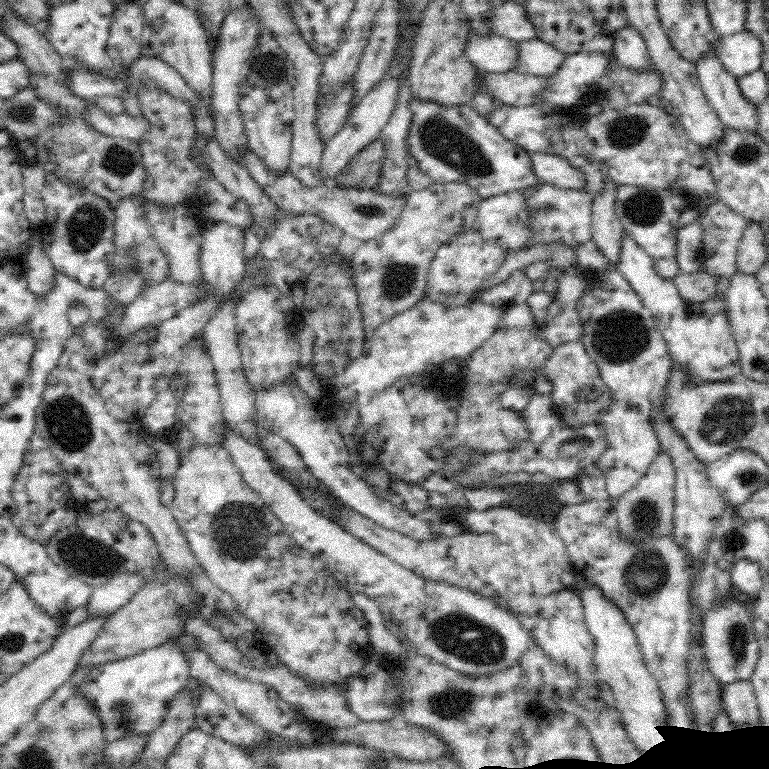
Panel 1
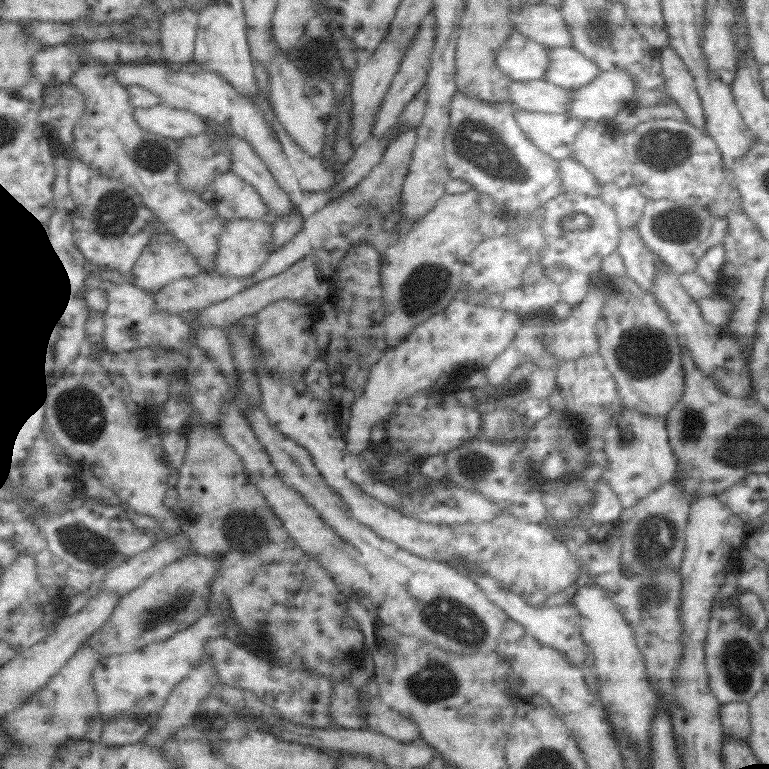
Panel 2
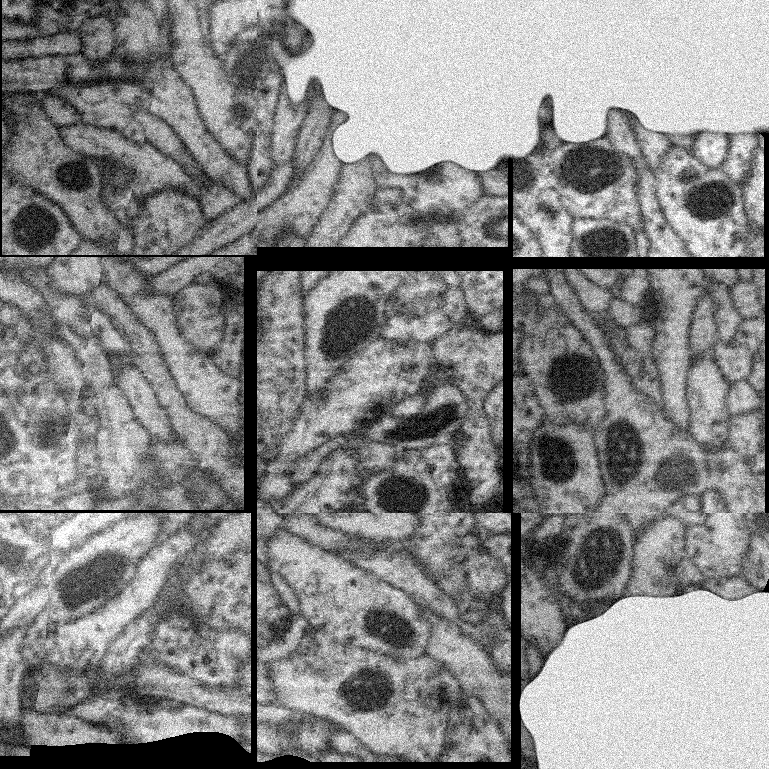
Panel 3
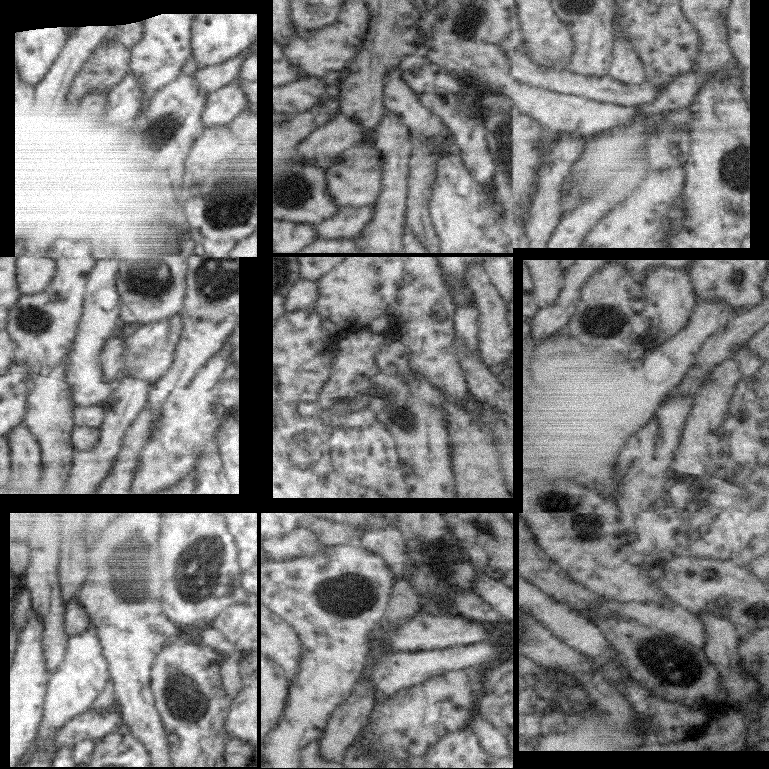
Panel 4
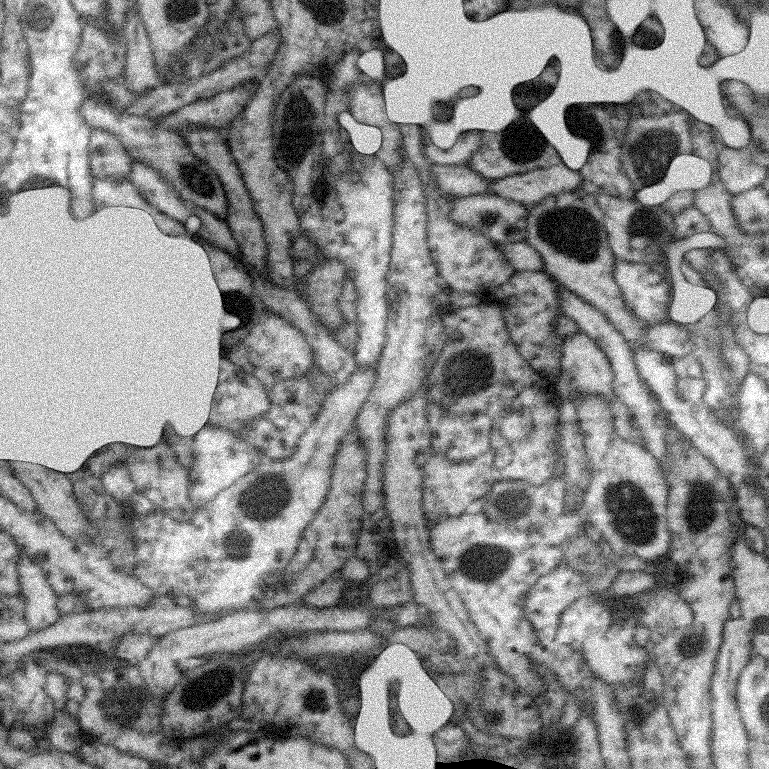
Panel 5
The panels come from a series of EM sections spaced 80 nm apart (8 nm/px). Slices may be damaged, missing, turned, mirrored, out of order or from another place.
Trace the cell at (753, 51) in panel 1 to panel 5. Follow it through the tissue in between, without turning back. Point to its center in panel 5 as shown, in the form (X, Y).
(744, 166)

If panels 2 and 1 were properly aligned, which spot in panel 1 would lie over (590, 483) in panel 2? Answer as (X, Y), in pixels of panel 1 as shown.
(576, 471)

